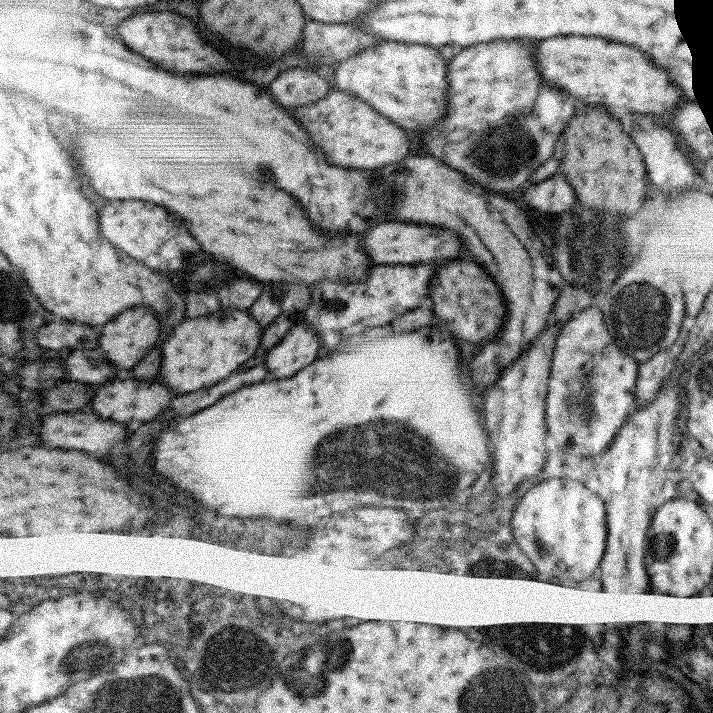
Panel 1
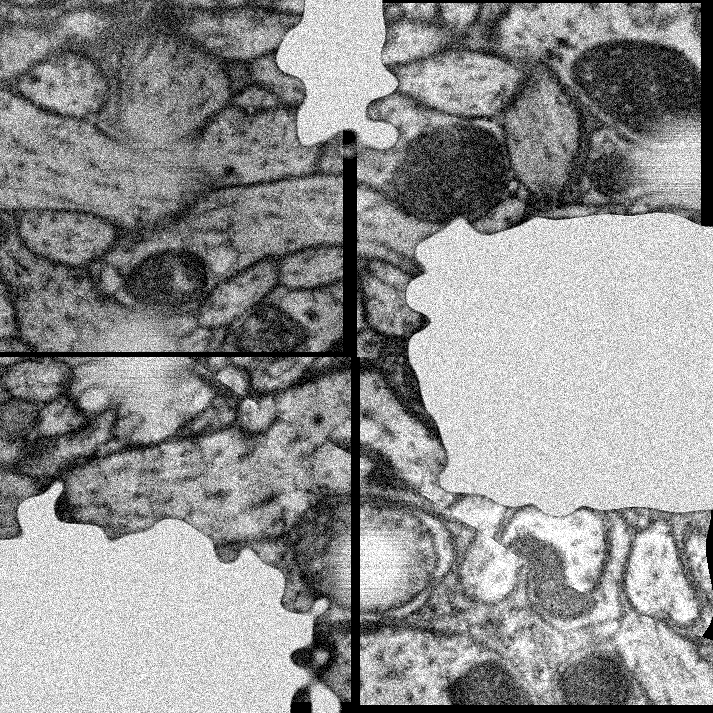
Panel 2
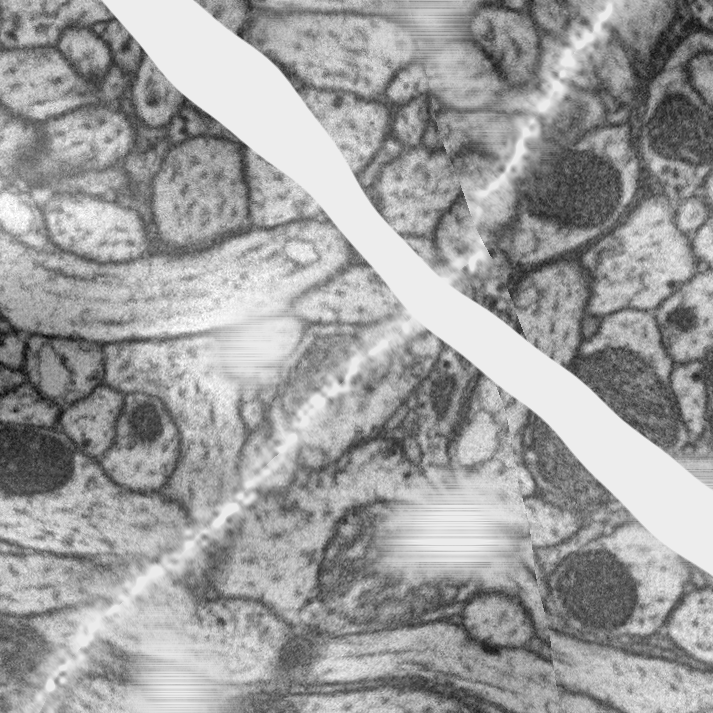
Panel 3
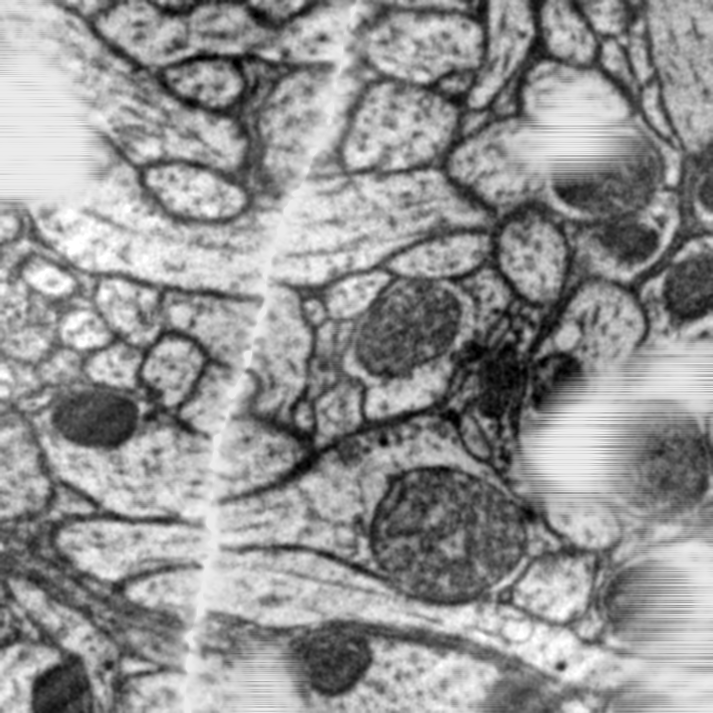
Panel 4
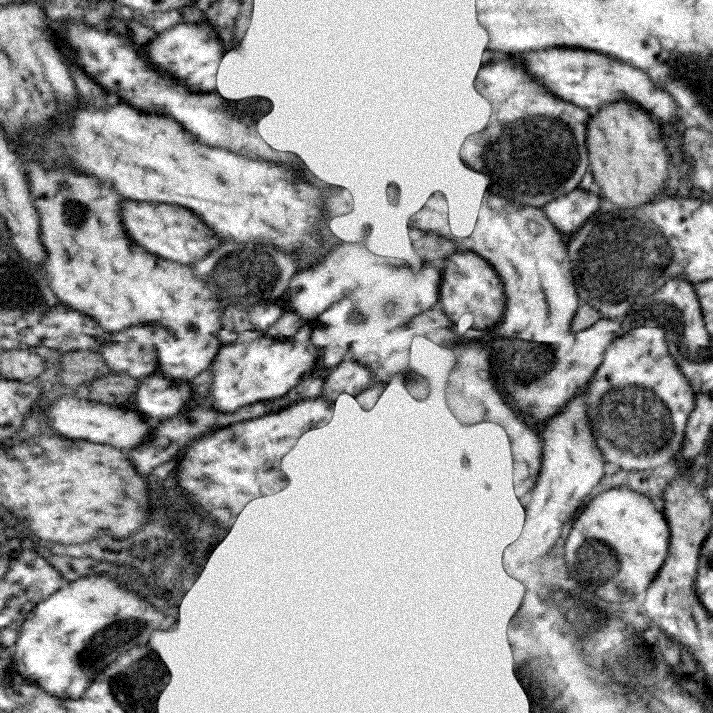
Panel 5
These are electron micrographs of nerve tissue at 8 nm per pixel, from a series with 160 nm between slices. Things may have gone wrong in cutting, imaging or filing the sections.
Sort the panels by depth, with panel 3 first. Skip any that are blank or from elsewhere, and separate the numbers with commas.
3, 4, 2, 5, 1

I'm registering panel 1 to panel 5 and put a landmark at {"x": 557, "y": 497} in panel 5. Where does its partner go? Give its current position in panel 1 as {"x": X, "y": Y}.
{"x": 505, "y": 493}

